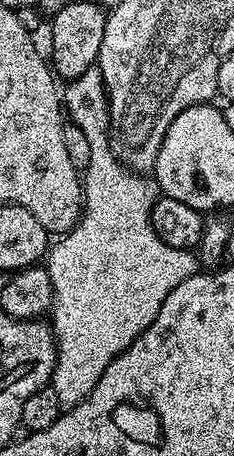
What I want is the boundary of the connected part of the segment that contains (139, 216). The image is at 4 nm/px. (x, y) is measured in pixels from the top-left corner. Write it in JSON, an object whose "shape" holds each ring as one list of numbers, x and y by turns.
{"shape":[[98,65,70,79,66,86,61,102,66,117,89,140,89,164,81,174,83,208,79,220,45,255,53,284,49,322,55,336,55,367,49,384,57,392,63,411,81,404,97,388,101,372,157,320,165,296,197,272,196,255,169,248,153,228,151,209,157,197,154,181,122,166,111,151,107,89]]}

